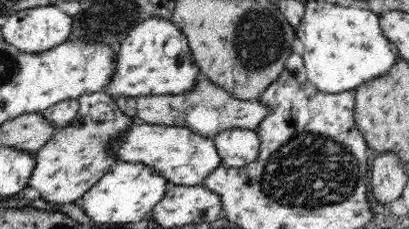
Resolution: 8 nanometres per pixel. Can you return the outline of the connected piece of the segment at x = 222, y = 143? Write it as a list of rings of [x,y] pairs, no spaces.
[[[239,128],[222,131],[213,138],[213,142],[220,156],[220,165],[226,166],[231,172],[252,163],[260,147],[256,131]]]

